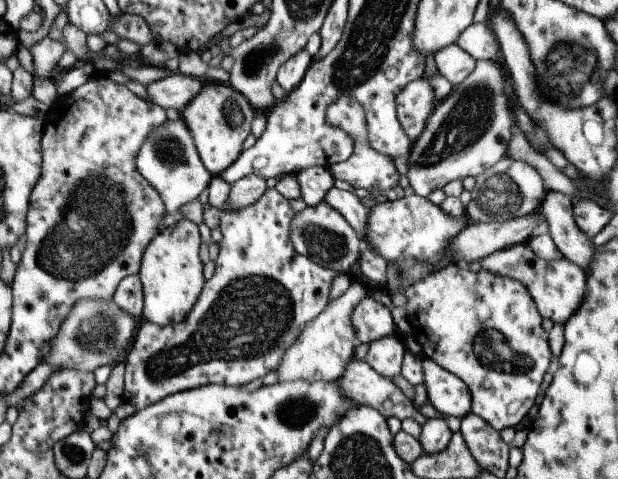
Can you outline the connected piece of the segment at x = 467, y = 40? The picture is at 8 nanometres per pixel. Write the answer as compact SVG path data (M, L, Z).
M485 21L469 24L454 41L474 60L499 60L498 41Z

